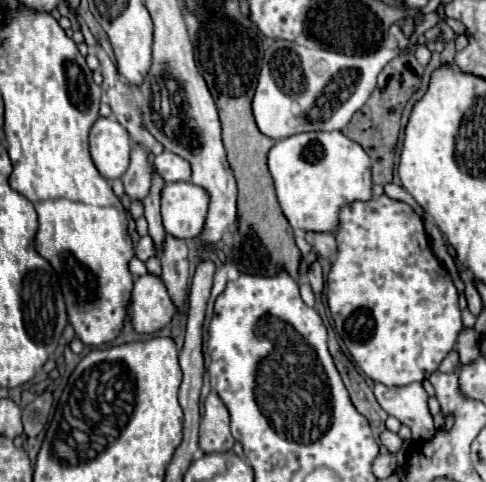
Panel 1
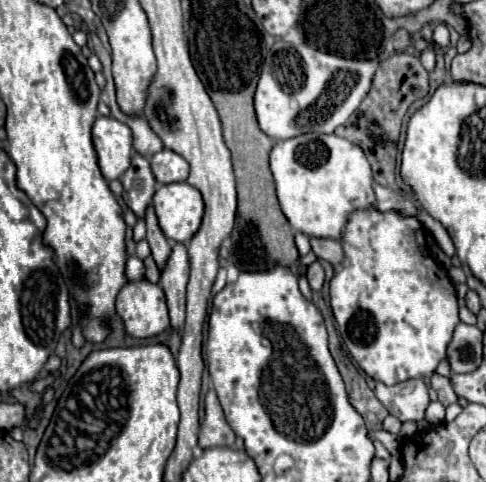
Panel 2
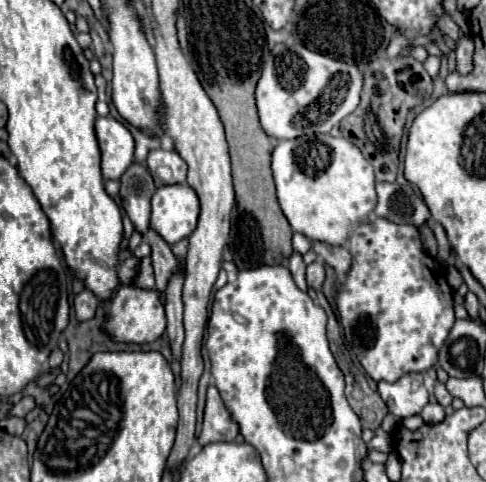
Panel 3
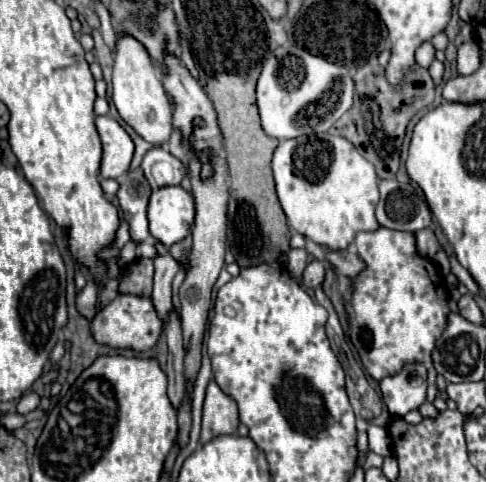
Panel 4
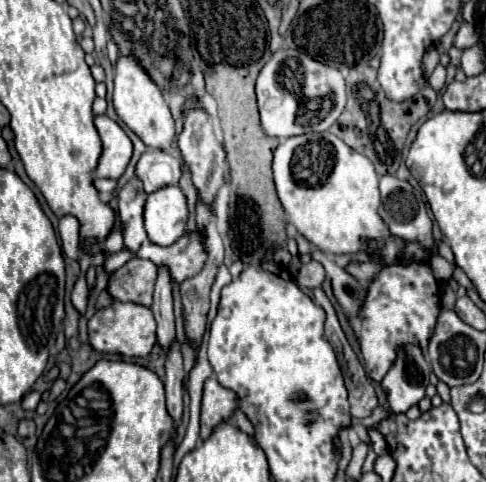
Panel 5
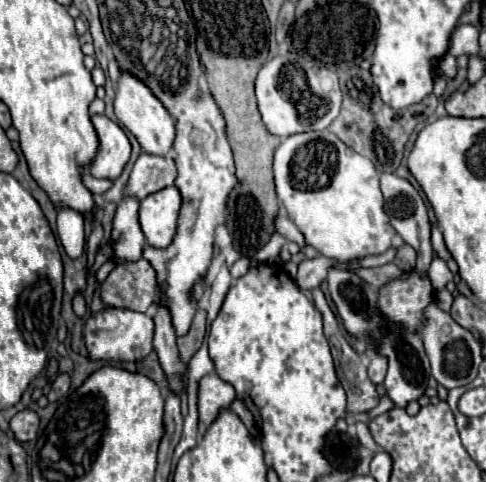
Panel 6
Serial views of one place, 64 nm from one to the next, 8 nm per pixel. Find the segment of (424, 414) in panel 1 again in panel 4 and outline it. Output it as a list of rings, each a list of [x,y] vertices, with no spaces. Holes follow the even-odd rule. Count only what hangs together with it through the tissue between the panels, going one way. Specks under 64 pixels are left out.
[[[408,364],[398,376],[380,380],[382,400],[394,418],[418,410],[426,402],[426,366]]]

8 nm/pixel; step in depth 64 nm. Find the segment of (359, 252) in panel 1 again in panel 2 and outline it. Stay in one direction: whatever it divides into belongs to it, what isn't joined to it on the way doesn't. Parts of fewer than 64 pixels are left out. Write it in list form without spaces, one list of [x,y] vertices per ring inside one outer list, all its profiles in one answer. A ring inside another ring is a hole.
[[[372,206],[364,212],[350,212],[340,242],[344,260],[330,280],[330,306],[336,318],[336,330],[352,358],[372,380],[388,386],[430,376],[440,360],[446,358],[446,348],[460,318],[456,290],[448,272],[430,256],[424,226],[414,216],[376,212],[376,206]]]

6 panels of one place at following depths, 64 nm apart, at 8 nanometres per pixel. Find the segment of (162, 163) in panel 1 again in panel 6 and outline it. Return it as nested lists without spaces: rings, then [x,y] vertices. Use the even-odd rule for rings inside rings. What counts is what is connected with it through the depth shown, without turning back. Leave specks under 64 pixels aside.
[[[142,154],[130,174],[126,192],[134,194],[138,200],[144,200],[148,194],[158,192],[166,186],[172,186],[176,180],[176,162],[168,156]]]

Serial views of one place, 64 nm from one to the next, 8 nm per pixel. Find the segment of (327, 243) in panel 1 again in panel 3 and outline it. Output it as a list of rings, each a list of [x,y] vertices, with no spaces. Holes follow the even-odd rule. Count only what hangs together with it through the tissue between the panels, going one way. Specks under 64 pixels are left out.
[[[312,242],[314,252],[322,256],[338,274],[346,274],[350,268],[350,252],[344,246],[332,246],[326,242]]]

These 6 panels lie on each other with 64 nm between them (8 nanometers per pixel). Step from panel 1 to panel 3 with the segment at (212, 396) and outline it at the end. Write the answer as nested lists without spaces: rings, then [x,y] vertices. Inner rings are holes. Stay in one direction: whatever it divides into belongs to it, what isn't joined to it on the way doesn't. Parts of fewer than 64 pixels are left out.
[[[214,386],[208,388],[206,396],[206,410],[204,410],[204,424],[198,436],[200,446],[212,442],[234,442],[238,436],[238,426],[230,420],[228,410],[222,404],[222,398]]]

